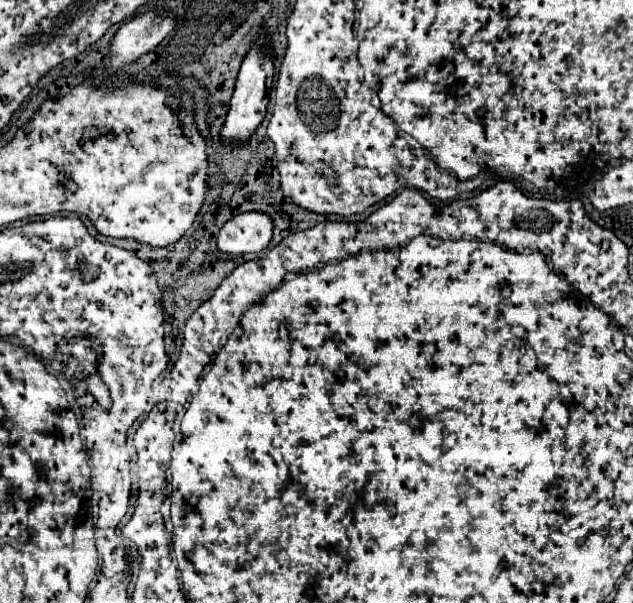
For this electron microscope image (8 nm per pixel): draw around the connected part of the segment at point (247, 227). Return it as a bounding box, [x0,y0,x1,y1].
[218,212,272,256]

